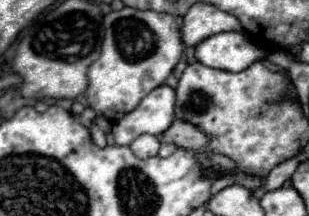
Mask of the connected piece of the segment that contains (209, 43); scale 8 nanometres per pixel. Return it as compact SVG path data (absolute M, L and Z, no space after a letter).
M224 31L196 45L196 59L208 67L224 71L244 71L266 57L266 49L256 45L242 31Z

